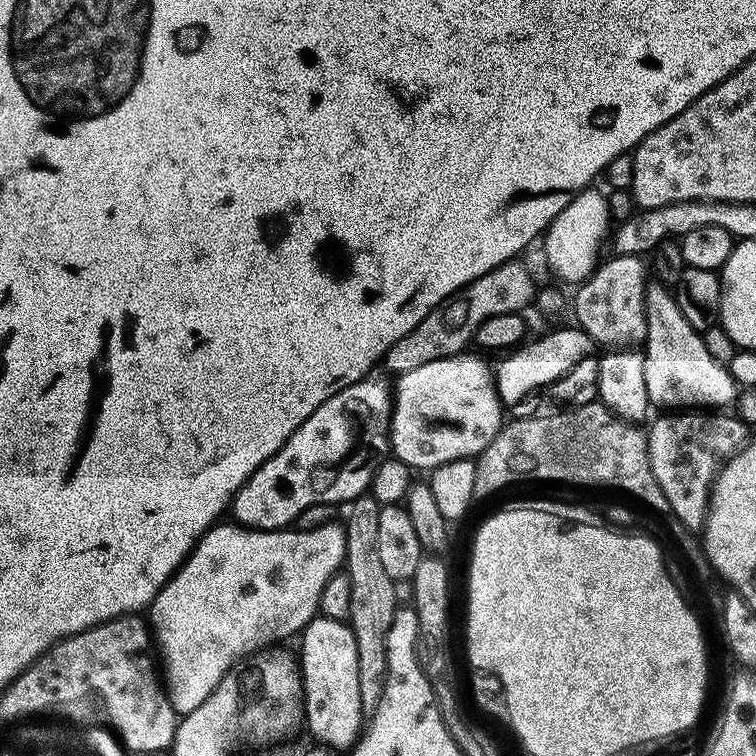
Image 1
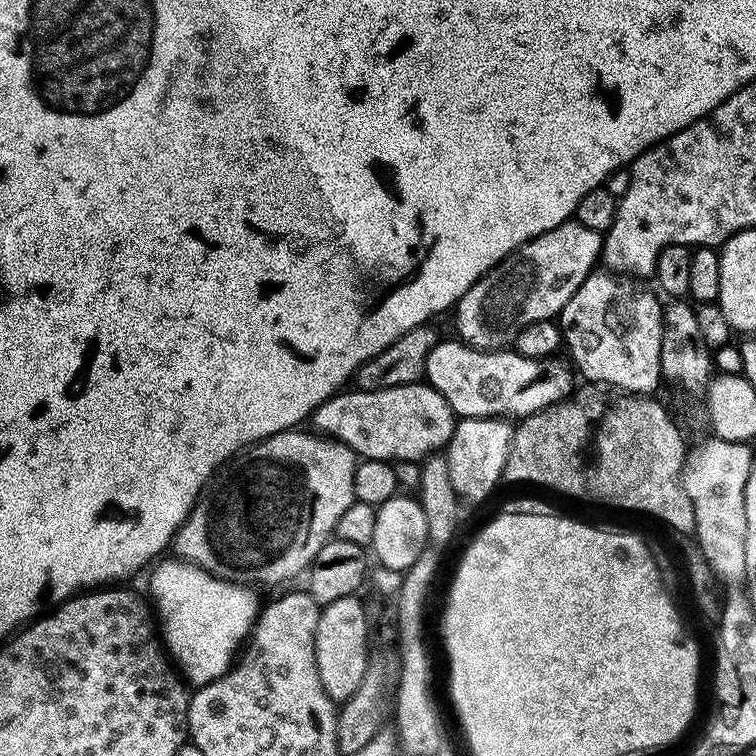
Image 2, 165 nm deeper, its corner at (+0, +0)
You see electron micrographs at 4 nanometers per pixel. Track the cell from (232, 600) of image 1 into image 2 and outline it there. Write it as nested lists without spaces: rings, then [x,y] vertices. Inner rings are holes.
[[[161,559],[151,569],[152,577],[148,580],[148,588],[152,591],[151,603],[158,609],[158,628],[162,633],[162,643],[189,685],[209,684],[232,667],[234,657],[241,651],[262,611],[262,601],[252,593],[255,591],[251,587],[234,584],[230,580],[219,580],[197,564],[189,564],[187,560],[171,559]]]

